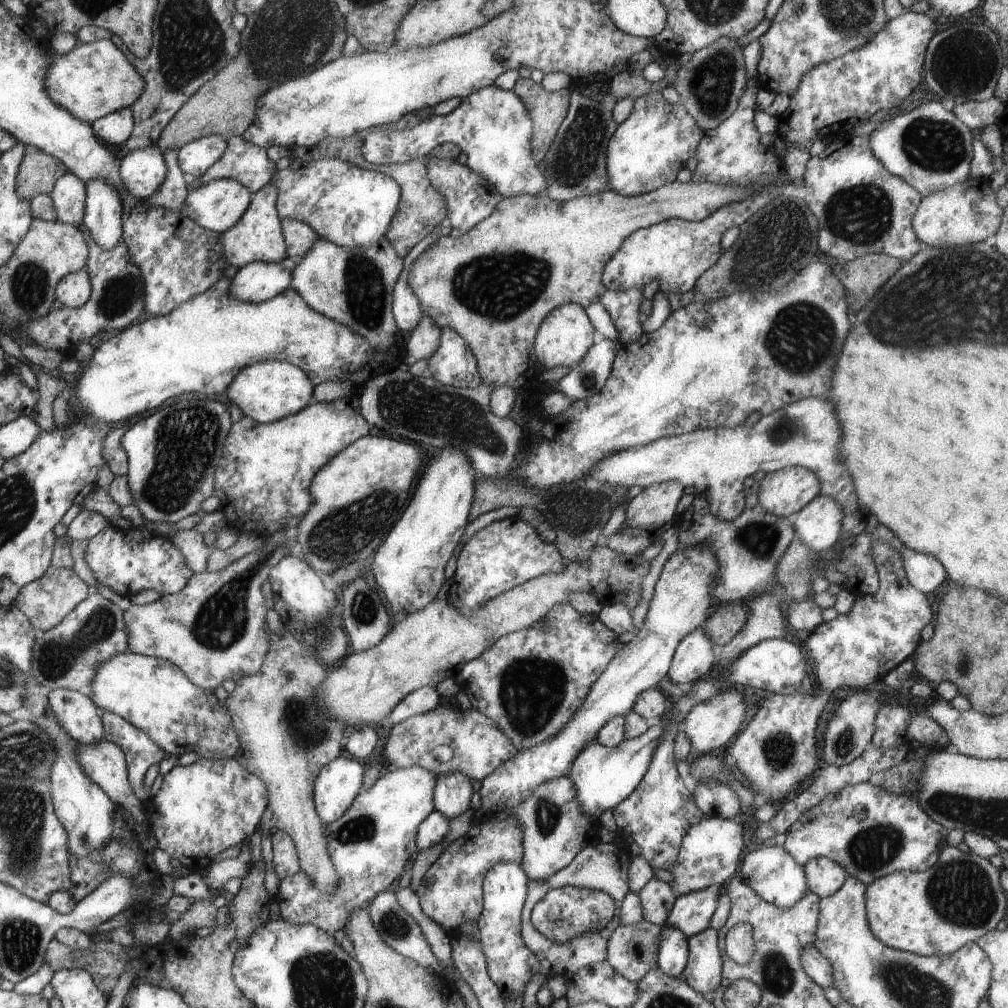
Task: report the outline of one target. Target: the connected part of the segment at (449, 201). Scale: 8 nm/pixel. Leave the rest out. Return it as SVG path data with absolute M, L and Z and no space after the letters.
M432 157L427 171L430 184L445 198L450 227L458 228L461 233L468 232L488 218L504 198L482 175L475 173L467 164L460 164L457 158Z

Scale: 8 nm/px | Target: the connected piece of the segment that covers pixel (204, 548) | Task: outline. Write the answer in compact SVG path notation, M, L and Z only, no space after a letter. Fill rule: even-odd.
M188 529L176 531L168 538L182 552L188 568L193 573L201 573L207 570L208 559L213 551L204 543L204 537L202 536L202 533L198 533L194 529Z

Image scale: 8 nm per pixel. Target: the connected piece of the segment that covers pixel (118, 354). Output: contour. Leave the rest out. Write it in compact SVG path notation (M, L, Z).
M222 277L205 293L192 297L184 305L163 317L148 316L122 329L102 342L90 358L90 364L80 374L71 408L94 415L110 423L122 422L135 414L158 408L164 400L182 392L198 392L218 396L228 389L233 378L245 366L262 361L286 361L301 367L314 386L322 382L338 382L356 378L371 362L371 346L343 324L322 316L310 307L293 288L269 301L246 302L231 295L231 278Z

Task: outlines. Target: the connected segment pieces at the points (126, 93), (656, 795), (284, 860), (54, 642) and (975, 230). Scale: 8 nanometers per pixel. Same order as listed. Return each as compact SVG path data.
M109 37L92 43L79 42L76 48L65 55L57 55L52 49L50 54L53 64L49 66L47 91L60 106L86 122L94 122L120 109L131 108L146 88L143 70L131 64Z
M678 724L667 727L644 778L628 798L622 799L622 802L613 808L617 830L624 836L630 836L632 842L638 844L640 856L644 857L655 871L671 870L678 860L681 842L688 829L704 818L703 812L696 806L690 782L683 781L676 769L673 744L680 730L681 726Z
M274 831L270 838L272 840L273 868L280 884L280 881L300 872L300 859L297 855L296 843L288 834Z
M98 593L90 594L71 610L53 629L37 633L33 646L32 676L38 685L54 689L72 689L93 696L93 681L99 667L117 654L124 654L130 645L130 634L125 625L124 612L118 605Z
M974 180L961 182L950 186L950 188L929 194L922 197L911 223L916 236L926 244L926 246L960 246L969 244L978 244L982 241L986 242L988 236L996 234L1003 222L1003 208L996 201L996 193L988 190L988 194L984 192L984 188L980 184L974 184Z

